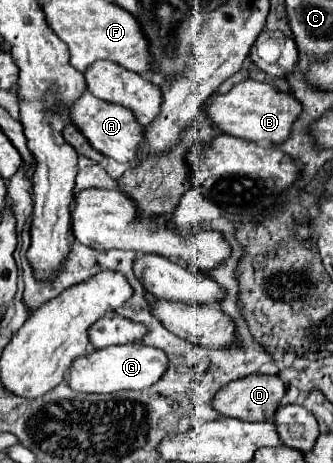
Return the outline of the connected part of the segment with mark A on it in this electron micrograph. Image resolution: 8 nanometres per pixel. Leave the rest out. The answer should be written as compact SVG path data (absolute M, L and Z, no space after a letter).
M84 93L80 97L80 101L76 101L76 105L70 109L70 113L72 113L72 117L70 117L72 123L80 127L80 131L86 135L86 139L90 141L90 145L96 151L100 151L106 157L120 161L120 163L132 163L138 159L146 129L130 109L102 101L102 99L96 99L90 93Z

